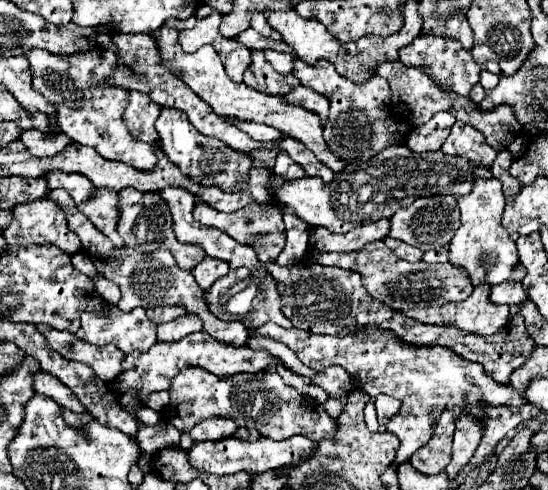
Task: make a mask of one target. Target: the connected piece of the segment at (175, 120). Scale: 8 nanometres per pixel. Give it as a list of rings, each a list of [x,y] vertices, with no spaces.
[[[161,108],[161,116],[155,122],[155,128],[159,132],[161,150],[165,152],[169,162],[181,168],[185,176],[189,176],[201,186],[217,186],[223,192],[241,192],[245,188],[247,172],[251,170],[251,158],[247,154],[239,154],[221,140],[207,138],[195,132],[187,116],[183,116],[183,112],[173,108]]]

